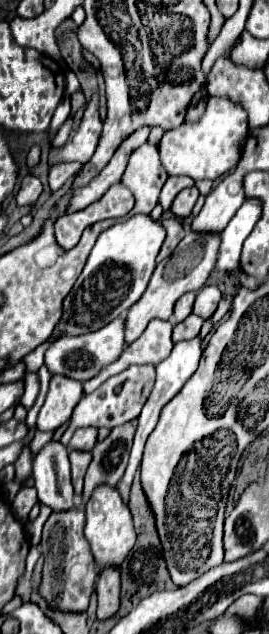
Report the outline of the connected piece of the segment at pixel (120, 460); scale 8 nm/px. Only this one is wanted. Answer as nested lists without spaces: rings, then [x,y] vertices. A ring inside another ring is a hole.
[[[131,420],[123,426],[113,428],[103,442],[95,444],[93,462],[89,464],[89,470],[85,474],[83,504],[87,504],[93,490],[103,484],[117,488],[127,466],[127,456],[131,452],[131,440],[133,440],[135,428],[137,428],[137,420]]]

